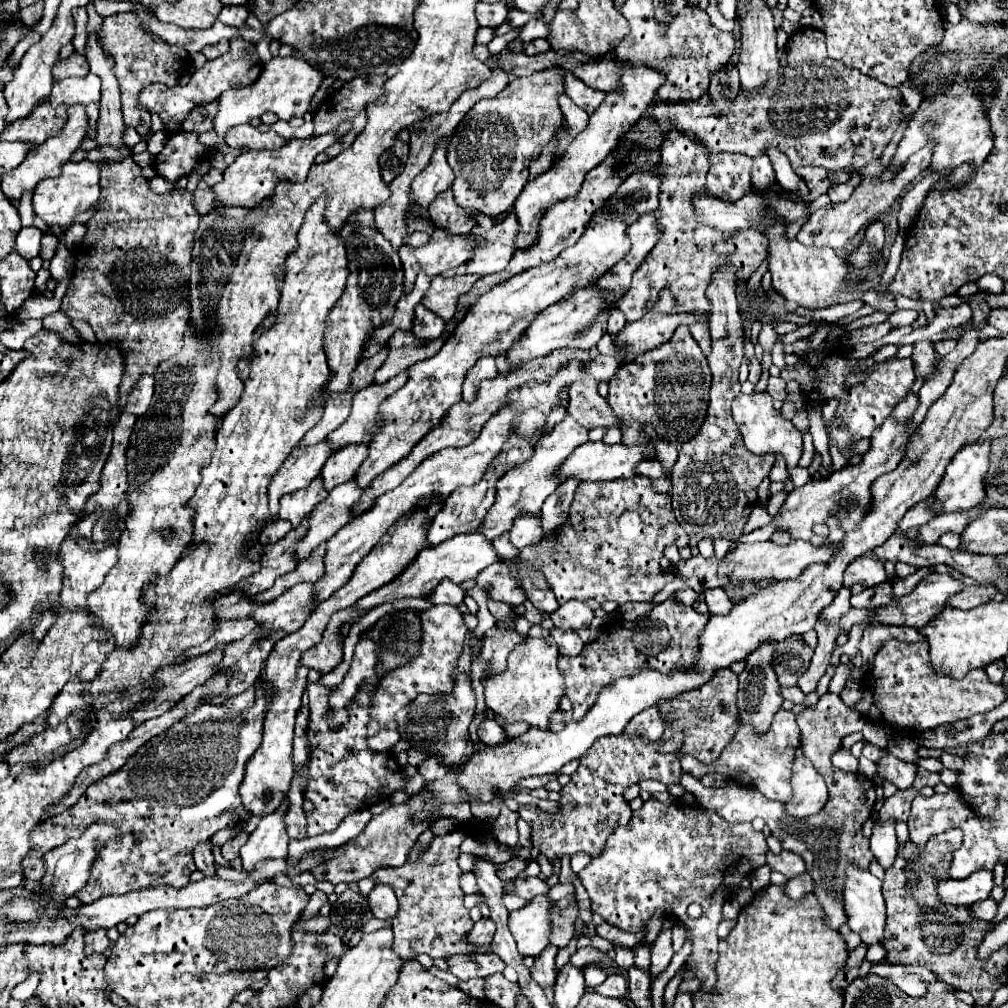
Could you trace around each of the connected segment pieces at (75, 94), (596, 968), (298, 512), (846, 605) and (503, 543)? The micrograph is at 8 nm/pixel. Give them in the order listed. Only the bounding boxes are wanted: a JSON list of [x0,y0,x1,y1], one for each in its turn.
[[50,74,100,108],[584,964,608,986],[278,478,328,528],[824,588,850,622],[492,534,518,560]]

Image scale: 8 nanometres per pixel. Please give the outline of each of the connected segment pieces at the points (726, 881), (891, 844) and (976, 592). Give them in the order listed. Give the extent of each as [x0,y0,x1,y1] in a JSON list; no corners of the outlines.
[[578,798,768,992],[870,816,898,870],[946,584,990,610]]

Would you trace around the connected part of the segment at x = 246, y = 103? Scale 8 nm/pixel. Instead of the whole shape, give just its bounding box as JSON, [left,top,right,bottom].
[214,56,324,138]

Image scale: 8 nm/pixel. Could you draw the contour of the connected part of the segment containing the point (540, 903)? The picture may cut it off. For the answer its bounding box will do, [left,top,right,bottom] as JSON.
[508,898,550,956]

